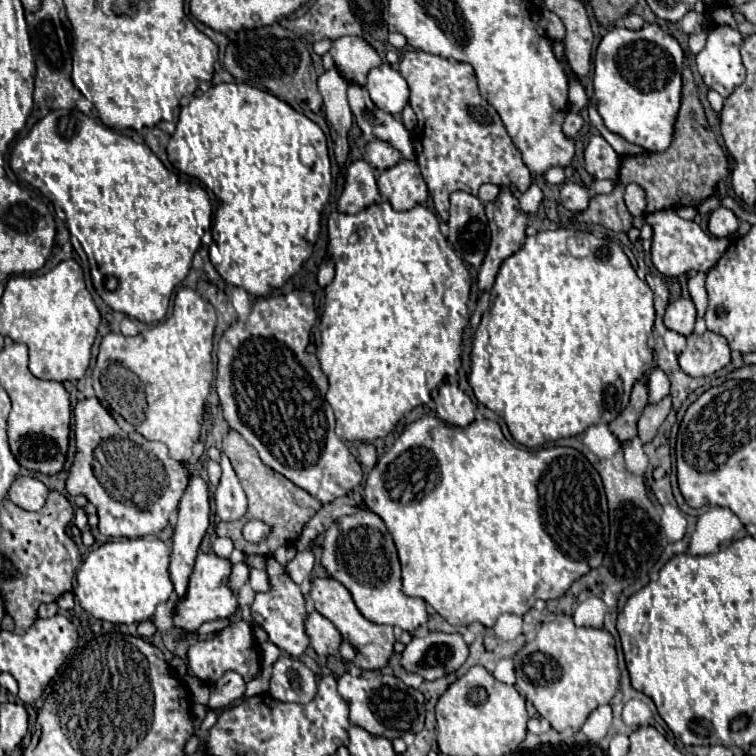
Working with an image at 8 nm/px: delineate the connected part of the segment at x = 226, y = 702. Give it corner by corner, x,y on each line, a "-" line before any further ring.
226,672
216,684
212,684
208,708
222,710
230,706
234,700
240,700
244,696
244,690
246,690
246,682
242,680
242,676
238,672

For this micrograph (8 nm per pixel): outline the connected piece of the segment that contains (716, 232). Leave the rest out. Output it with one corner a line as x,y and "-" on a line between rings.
720,206
718,210
714,210
710,214
708,228
710,228
712,236
726,238
726,236
730,236
730,234
734,234
738,230
738,218
736,218
736,214
732,210

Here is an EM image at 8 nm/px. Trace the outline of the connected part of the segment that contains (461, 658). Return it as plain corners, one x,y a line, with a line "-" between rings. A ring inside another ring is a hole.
428,632
424,638
414,636
402,652
402,666
426,680
438,680
456,672
468,658
468,644
462,634

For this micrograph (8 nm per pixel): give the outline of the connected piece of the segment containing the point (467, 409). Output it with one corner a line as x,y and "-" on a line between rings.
444,384
438,390
435,404
437,417
442,418
448,424
468,426
474,420
474,408
476,408
476,404
458,386

